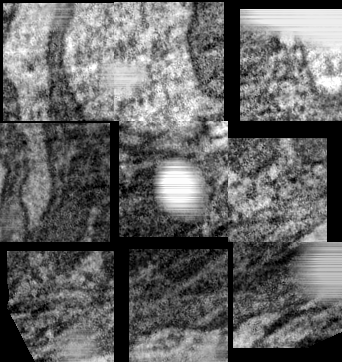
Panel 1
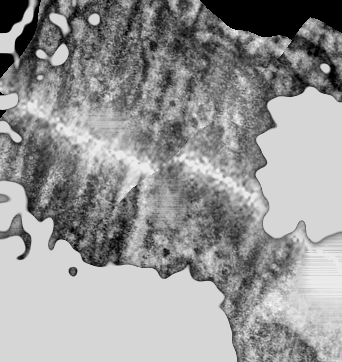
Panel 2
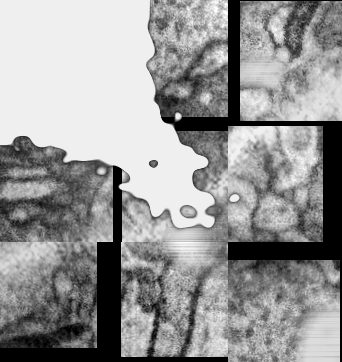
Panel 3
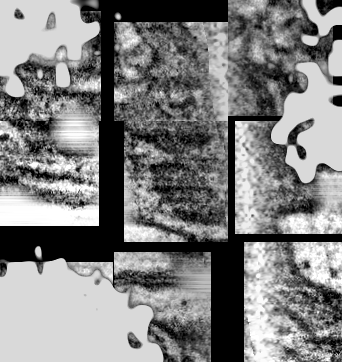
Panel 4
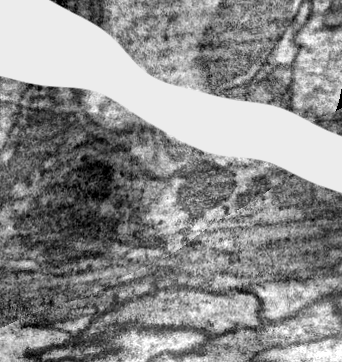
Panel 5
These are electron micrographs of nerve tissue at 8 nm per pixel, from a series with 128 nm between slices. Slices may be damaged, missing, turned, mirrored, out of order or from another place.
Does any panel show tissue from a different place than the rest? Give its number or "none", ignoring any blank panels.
3

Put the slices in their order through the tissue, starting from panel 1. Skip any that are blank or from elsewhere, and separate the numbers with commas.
1, 5, 2, 4

